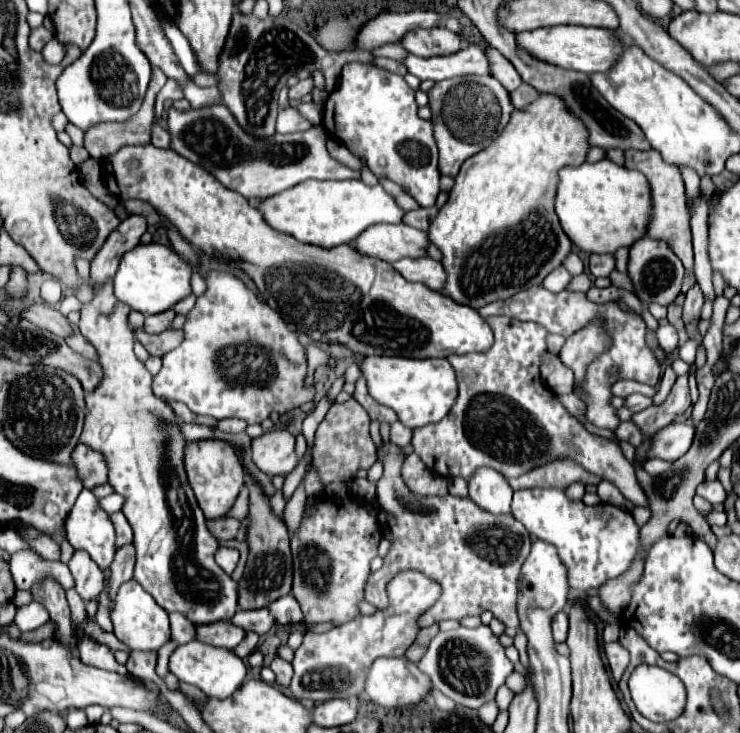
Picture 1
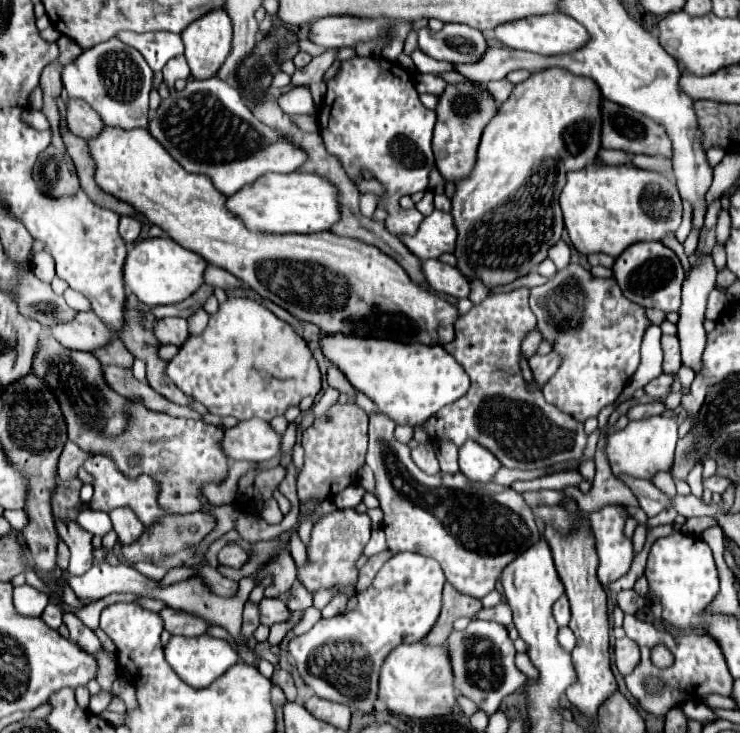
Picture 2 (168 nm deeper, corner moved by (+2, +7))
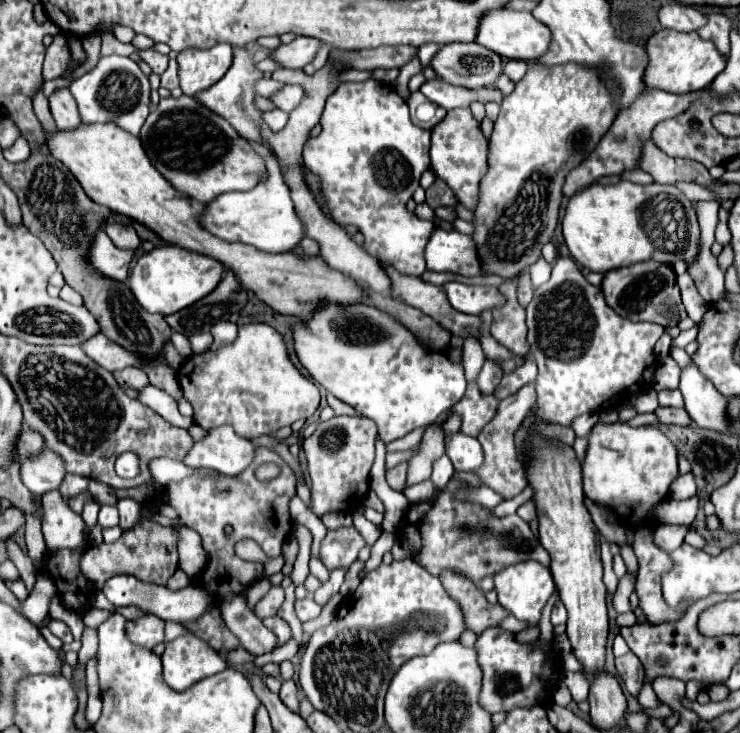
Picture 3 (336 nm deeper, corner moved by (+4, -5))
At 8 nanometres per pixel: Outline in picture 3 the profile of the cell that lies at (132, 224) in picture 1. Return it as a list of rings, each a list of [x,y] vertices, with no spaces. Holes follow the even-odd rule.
[[[109,222],[109,224],[105,224],[105,232],[113,240],[113,244],[117,244],[119,248],[139,248],[139,244],[141,244],[133,226],[125,226],[125,224],[119,224],[119,222]]]

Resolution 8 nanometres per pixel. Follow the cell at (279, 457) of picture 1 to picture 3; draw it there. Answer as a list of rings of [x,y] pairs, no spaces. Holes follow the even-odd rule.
[[[229,426],[211,428],[201,440],[193,442],[193,450],[185,454],[183,464],[189,468],[211,468],[227,476],[243,472],[253,460],[255,446],[233,432]]]

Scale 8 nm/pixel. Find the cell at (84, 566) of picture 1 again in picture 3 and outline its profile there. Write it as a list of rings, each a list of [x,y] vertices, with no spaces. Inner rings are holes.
[[[59,490],[47,492],[43,500],[43,536],[49,550],[77,550],[85,548],[89,528],[83,518],[75,514]]]

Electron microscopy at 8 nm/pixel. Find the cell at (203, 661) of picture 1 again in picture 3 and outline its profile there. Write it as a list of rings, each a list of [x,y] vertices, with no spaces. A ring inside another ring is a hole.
[[[183,634],[167,642],[165,652],[161,654],[161,662],[165,684],[177,692],[189,688],[205,676],[227,668],[225,658],[193,634]]]

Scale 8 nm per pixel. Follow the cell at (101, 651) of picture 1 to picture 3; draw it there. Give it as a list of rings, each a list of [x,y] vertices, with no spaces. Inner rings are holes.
[[[49,620],[49,622],[47,622],[47,628],[49,628],[63,644],[71,644],[71,642],[73,642],[73,636],[71,636],[69,626],[67,626],[65,622],[61,622],[61,620]]]

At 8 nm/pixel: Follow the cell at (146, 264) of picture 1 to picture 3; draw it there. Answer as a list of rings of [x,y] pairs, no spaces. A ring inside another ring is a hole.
[[[165,244],[165,246],[153,248],[151,252],[145,252],[137,260],[129,276],[129,288],[133,290],[137,302],[147,312],[159,312],[167,316],[207,296],[221,282],[223,272],[225,272],[225,266],[211,256],[197,254],[193,250],[179,248],[173,244]]]

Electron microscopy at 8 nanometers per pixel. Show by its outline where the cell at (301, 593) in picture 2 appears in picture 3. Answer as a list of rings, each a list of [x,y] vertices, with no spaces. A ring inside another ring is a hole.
[[[307,596],[307,598],[295,602],[295,612],[301,622],[307,622],[307,620],[313,620],[321,614],[321,606],[311,596]]]

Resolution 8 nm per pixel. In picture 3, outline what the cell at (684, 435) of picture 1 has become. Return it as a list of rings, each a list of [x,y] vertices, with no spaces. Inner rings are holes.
[[[597,422],[593,426],[583,458],[585,496],[601,506],[611,508],[623,526],[635,526],[631,530],[637,530],[637,526],[651,526],[653,540],[657,540],[657,546],[665,552],[673,552],[675,548],[679,548],[689,528],[653,522],[625,522],[625,516],[633,516],[637,520],[651,520],[655,508],[667,498],[669,486],[677,476],[677,450],[659,428],[633,428],[625,422]]]

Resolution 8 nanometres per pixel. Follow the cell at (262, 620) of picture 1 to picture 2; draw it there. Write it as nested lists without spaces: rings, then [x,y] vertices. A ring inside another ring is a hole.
[[[263,598],[259,604],[261,624],[273,626],[275,622],[285,622],[289,616],[289,610],[281,598]]]

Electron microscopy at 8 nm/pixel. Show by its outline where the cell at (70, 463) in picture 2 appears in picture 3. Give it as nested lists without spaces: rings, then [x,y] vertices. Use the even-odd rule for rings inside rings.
[[[37,452],[37,456],[29,456],[25,464],[21,464],[21,480],[33,494],[45,494],[49,490],[57,490],[65,478],[63,460],[51,452]]]

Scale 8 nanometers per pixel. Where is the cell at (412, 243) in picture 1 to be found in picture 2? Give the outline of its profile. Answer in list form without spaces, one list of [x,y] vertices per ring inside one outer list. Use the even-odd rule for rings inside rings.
[[[435,210],[431,216],[423,218],[415,234],[399,234],[399,240],[415,254],[419,260],[439,258],[443,252],[455,250],[457,230],[449,212]]]

